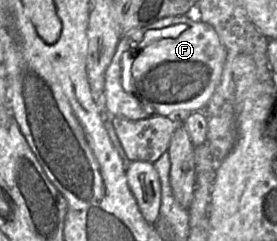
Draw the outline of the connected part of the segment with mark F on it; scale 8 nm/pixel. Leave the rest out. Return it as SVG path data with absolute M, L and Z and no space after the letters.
M168 16L148 26L132 29L122 34L105 72L106 109L114 117L130 120L167 116L174 112L205 111L221 79L225 60L226 49L215 29L196 16Z

